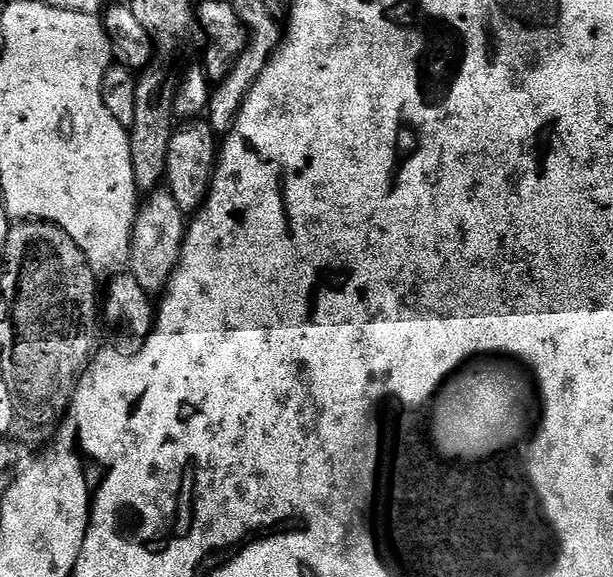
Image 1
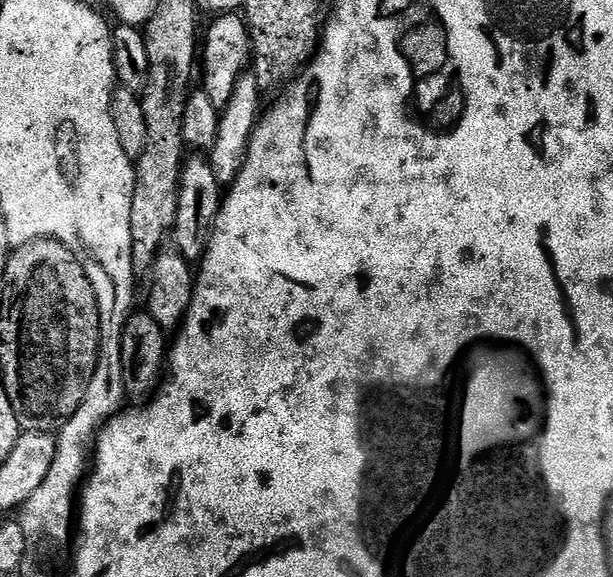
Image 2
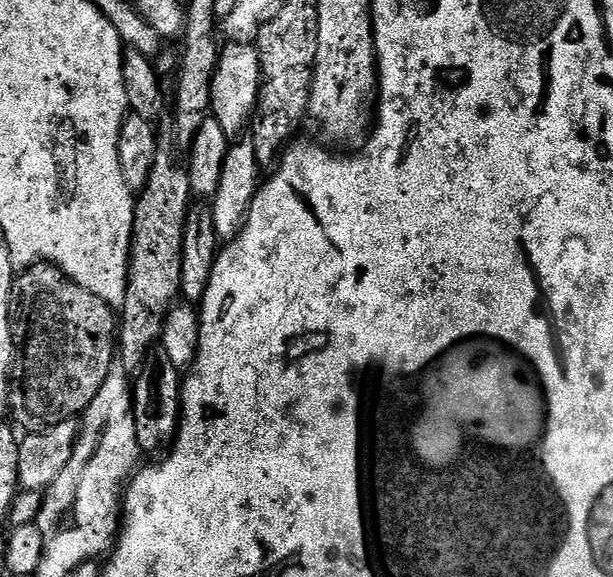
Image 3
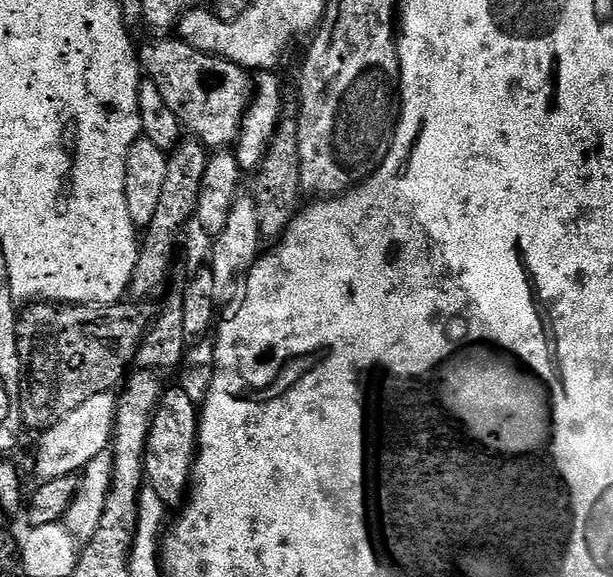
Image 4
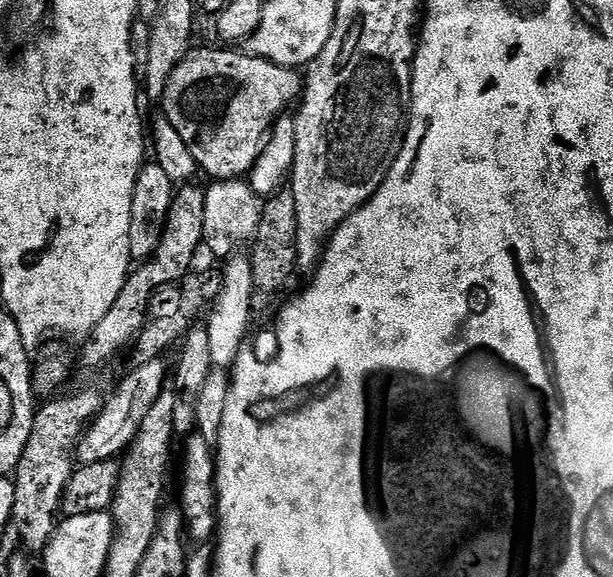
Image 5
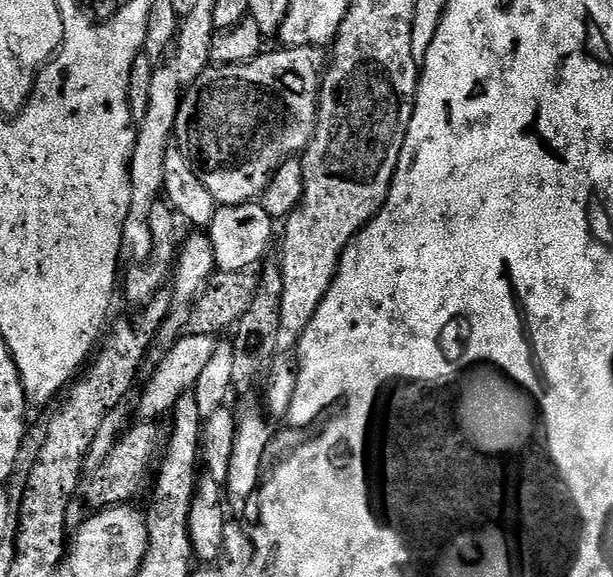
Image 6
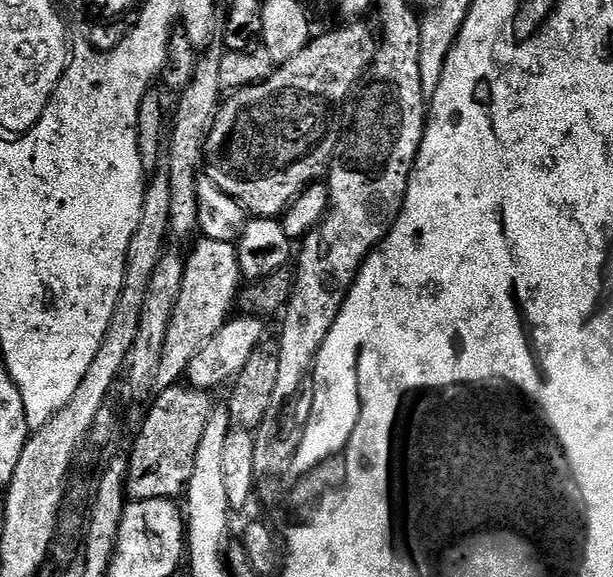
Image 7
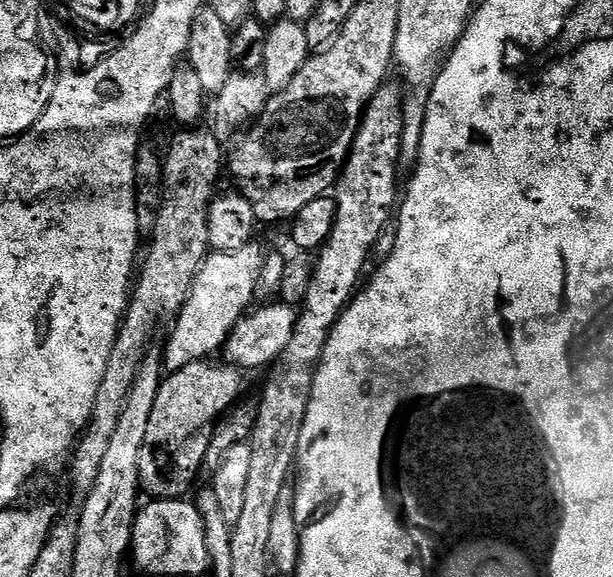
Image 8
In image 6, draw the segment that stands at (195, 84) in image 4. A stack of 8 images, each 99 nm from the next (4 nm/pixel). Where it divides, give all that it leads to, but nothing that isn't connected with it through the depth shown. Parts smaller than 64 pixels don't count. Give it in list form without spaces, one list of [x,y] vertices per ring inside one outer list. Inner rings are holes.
[[[284,46],[279,49],[281,52],[265,51],[263,54],[251,60],[249,64],[229,64],[215,69],[216,73],[212,76],[212,81],[200,92],[200,101],[197,102],[194,97],[185,95],[180,102],[180,111],[177,114],[175,135],[180,136],[179,143],[186,149],[188,160],[198,169],[201,181],[210,190],[210,194],[215,198],[217,205],[236,205],[250,204],[259,201],[267,190],[272,177],[276,171],[284,165],[285,160],[291,160],[299,157],[308,151],[308,145],[311,144],[313,136],[316,135],[316,122],[318,119],[318,105],[322,95],[322,72],[320,76],[320,67],[325,67],[326,56],[320,48],[293,48]]]

